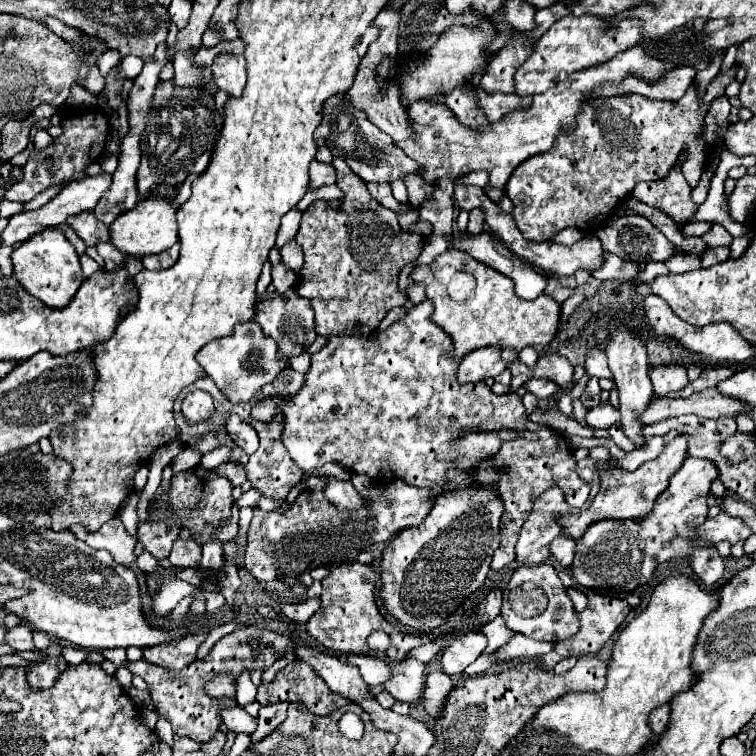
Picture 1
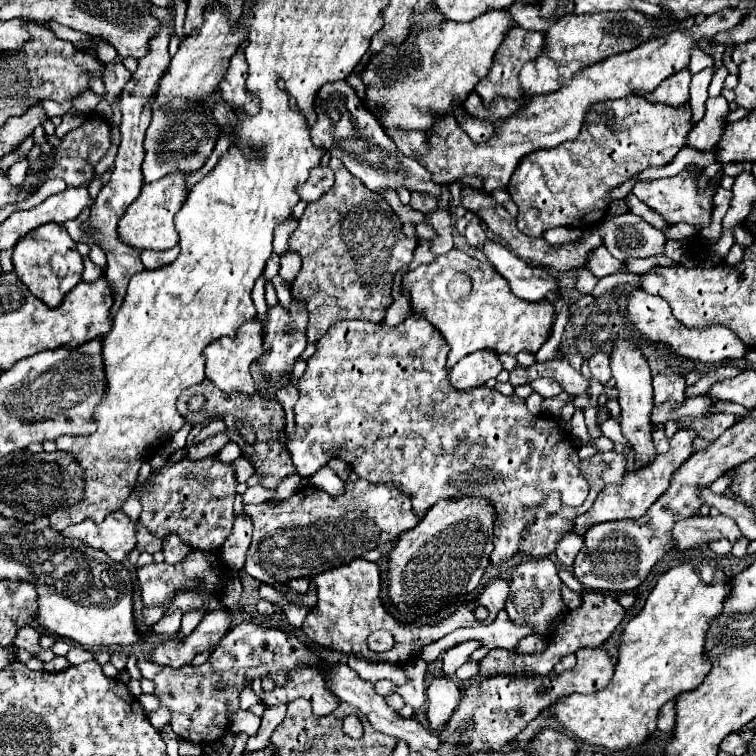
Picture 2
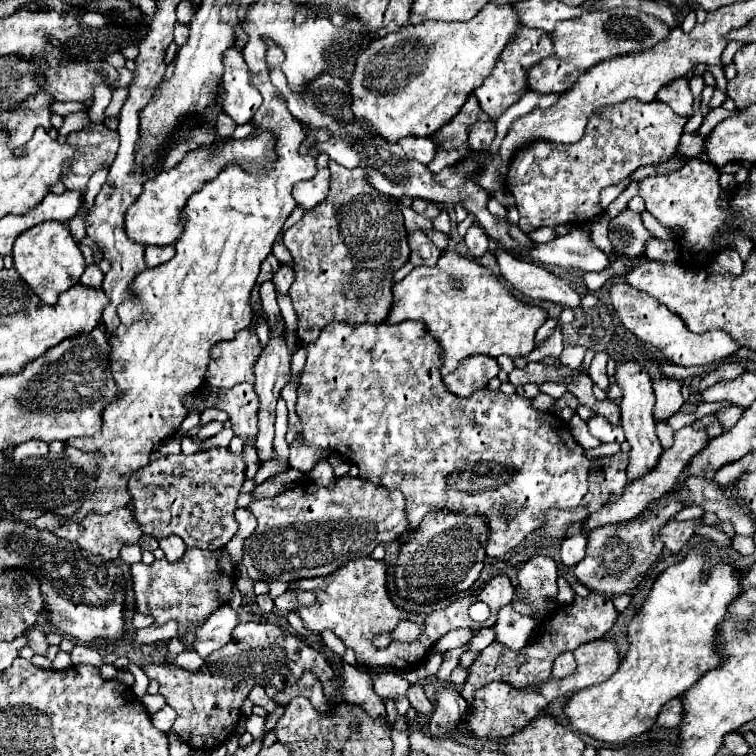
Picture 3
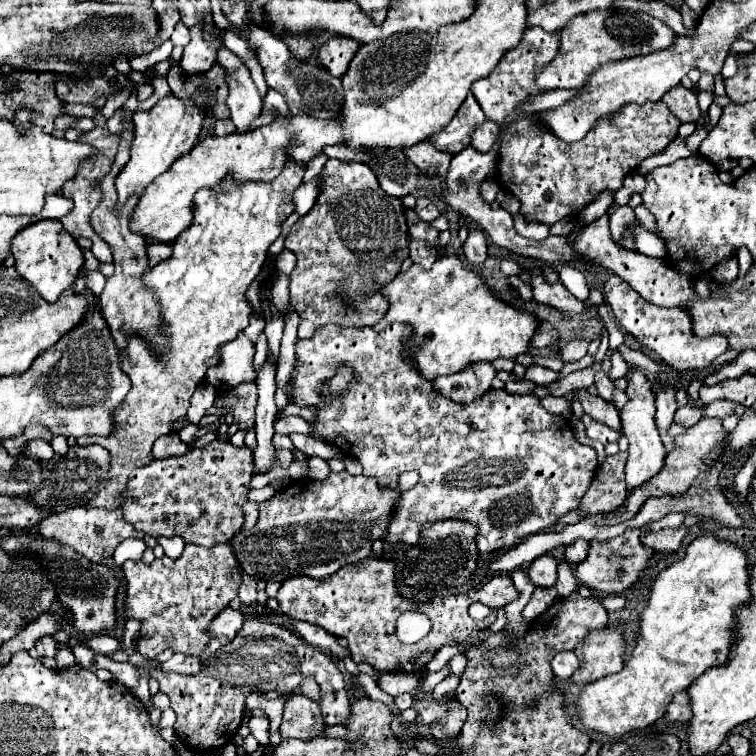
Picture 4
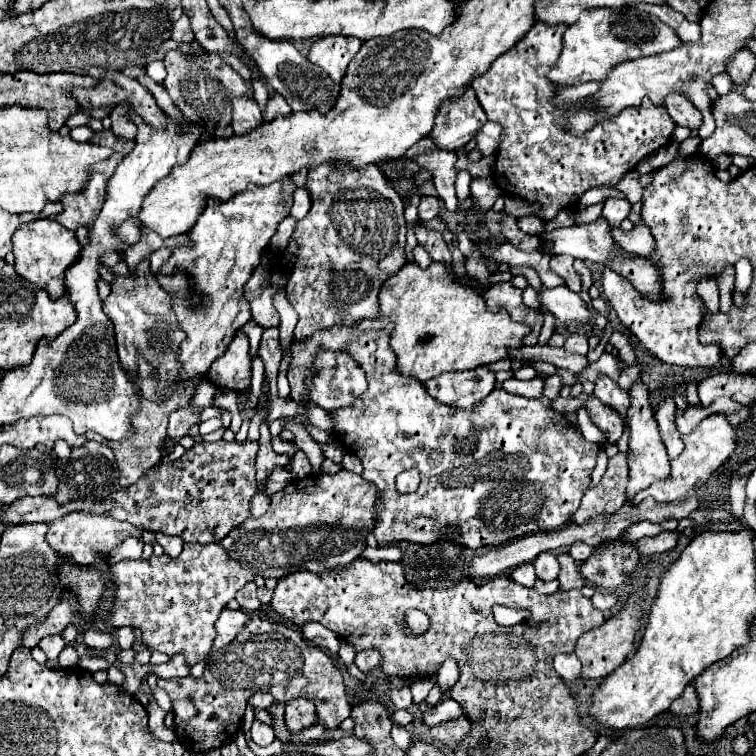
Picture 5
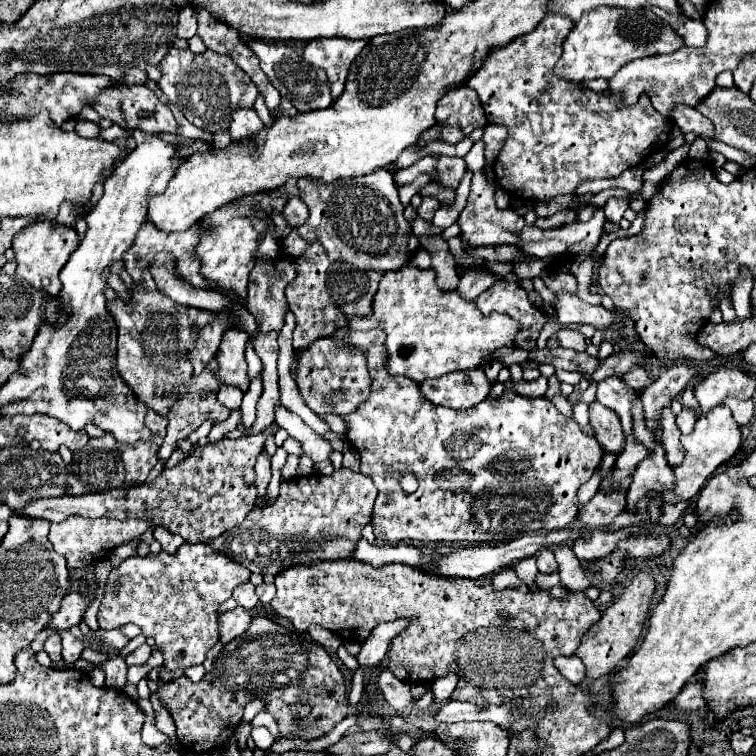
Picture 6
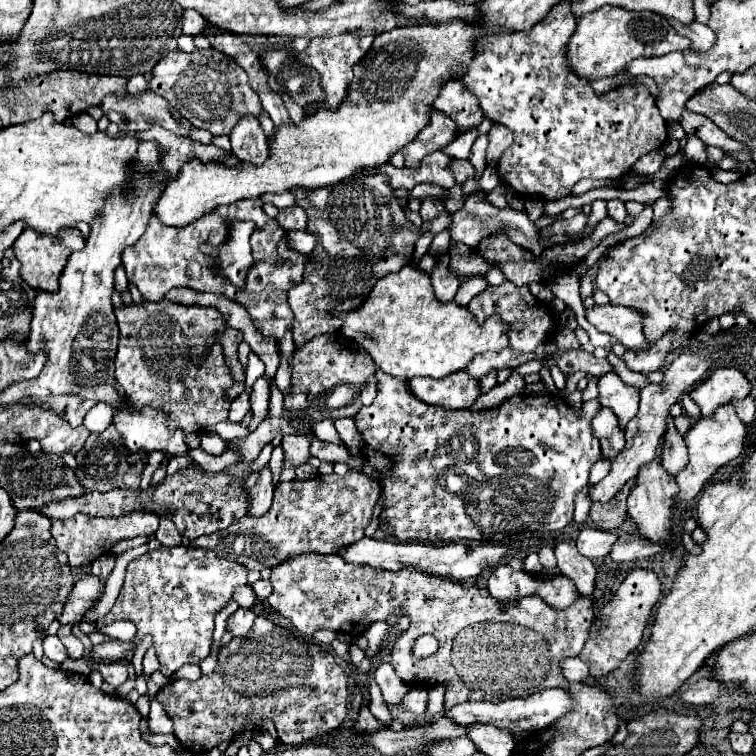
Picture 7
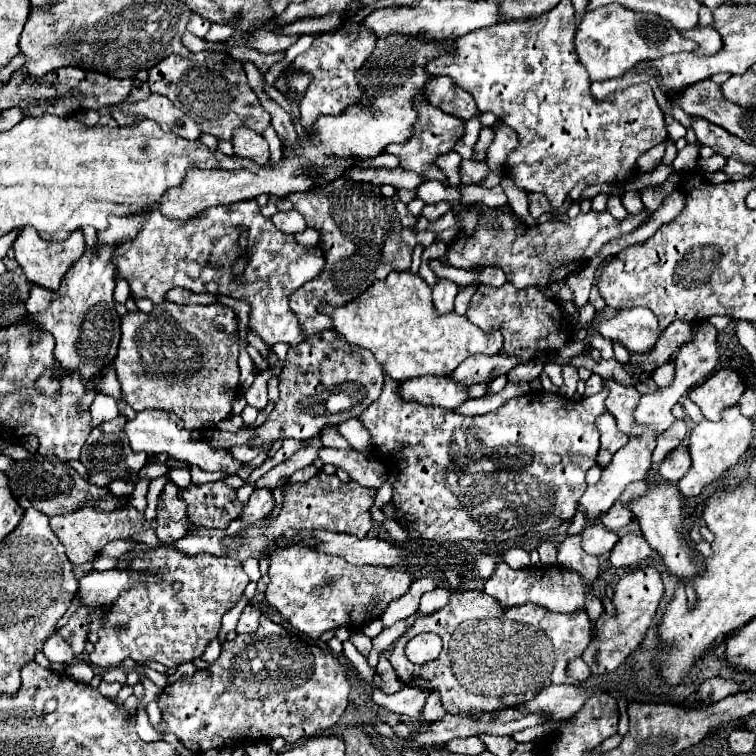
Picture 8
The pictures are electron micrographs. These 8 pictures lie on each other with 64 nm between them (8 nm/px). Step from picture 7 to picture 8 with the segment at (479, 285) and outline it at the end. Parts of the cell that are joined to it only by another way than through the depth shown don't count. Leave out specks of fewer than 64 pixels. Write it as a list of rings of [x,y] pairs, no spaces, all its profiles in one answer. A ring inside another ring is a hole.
[[[464,286],[464,288],[460,289],[460,292],[458,292],[454,302],[454,310],[458,314],[466,314],[466,310],[468,310],[471,297],[474,292],[476,292],[476,286]]]

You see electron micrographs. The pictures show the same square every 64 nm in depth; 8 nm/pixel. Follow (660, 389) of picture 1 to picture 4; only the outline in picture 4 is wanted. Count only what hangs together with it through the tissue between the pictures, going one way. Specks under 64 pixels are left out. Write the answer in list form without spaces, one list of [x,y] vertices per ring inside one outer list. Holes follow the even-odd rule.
[[[662,388],[656,392],[656,424],[662,436],[662,442],[666,446],[666,450],[674,450],[674,438],[670,438],[668,426],[672,424],[672,416],[678,410],[678,402],[676,402],[676,390],[674,388]]]

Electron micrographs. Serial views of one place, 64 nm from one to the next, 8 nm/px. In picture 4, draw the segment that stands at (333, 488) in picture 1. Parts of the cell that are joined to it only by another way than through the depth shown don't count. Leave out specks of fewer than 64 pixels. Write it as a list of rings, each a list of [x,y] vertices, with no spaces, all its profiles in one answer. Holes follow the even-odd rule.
[[[310,456],[310,464],[308,464],[308,478],[314,480],[325,480],[330,474],[330,468],[325,460]]]

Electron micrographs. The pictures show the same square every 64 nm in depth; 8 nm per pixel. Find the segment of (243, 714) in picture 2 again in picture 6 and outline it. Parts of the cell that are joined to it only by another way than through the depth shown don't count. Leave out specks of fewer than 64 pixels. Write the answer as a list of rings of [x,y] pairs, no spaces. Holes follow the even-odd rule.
[[[260,726],[260,728],[252,728],[252,740],[254,740],[254,744],[258,746],[258,748],[262,748],[262,750],[268,750],[270,746],[272,746],[272,742],[274,742],[274,736],[270,734],[270,730],[268,728],[264,728],[264,726]]]

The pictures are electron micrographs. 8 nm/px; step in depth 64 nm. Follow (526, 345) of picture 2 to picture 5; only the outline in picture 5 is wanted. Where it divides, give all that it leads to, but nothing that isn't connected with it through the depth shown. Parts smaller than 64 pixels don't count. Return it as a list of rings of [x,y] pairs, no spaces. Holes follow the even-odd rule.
[[[432,262],[426,270],[422,270],[418,264],[406,264],[396,276],[390,276],[382,290],[380,290],[380,316],[376,320],[362,320],[358,324],[360,330],[374,330],[384,328],[386,324],[394,324],[392,332],[392,348],[398,356],[398,370],[406,376],[414,376],[422,382],[444,374],[444,372],[458,372],[472,370],[476,366],[486,366],[496,360],[508,358],[510,348],[522,348],[522,338],[530,334],[530,326],[524,322],[516,322],[510,318],[506,310],[490,312],[486,306],[486,300],[478,288],[472,284],[460,282],[458,274],[454,270],[448,270],[442,262]]]

